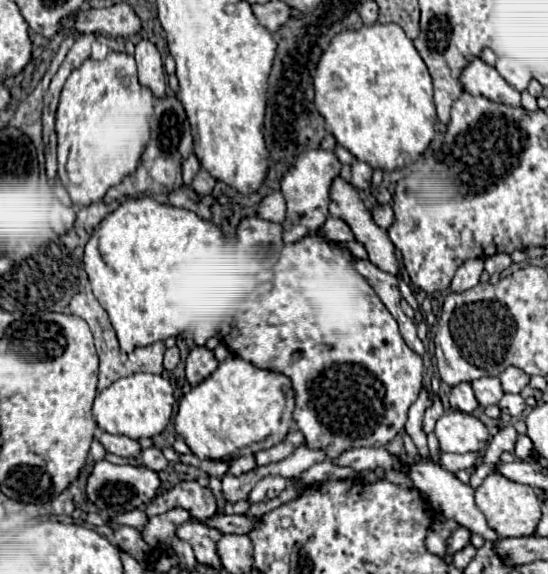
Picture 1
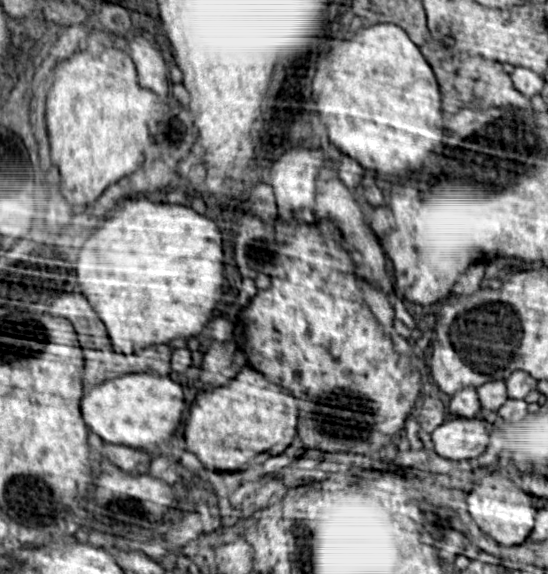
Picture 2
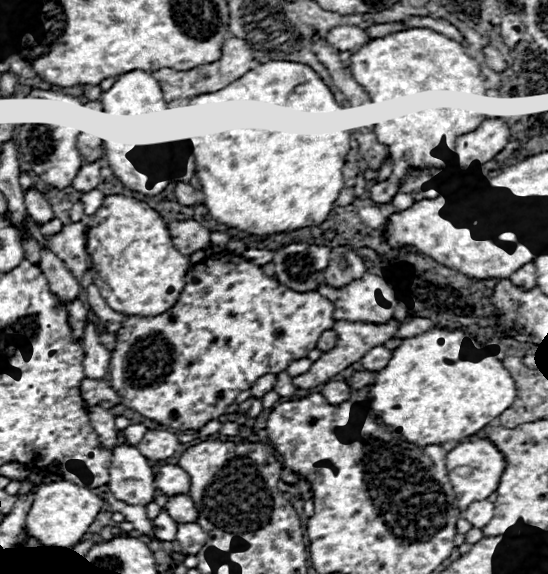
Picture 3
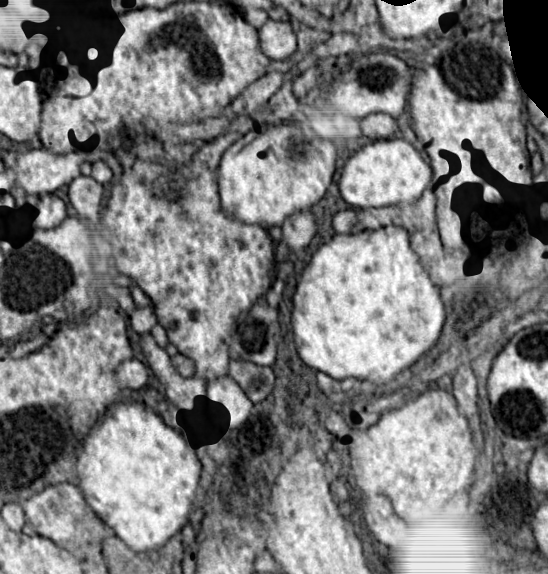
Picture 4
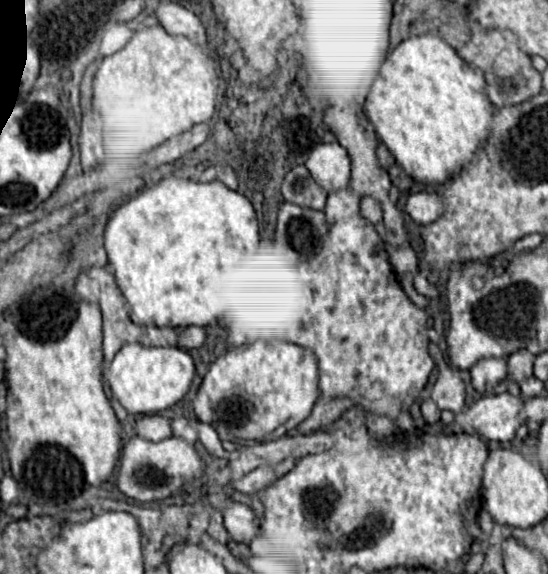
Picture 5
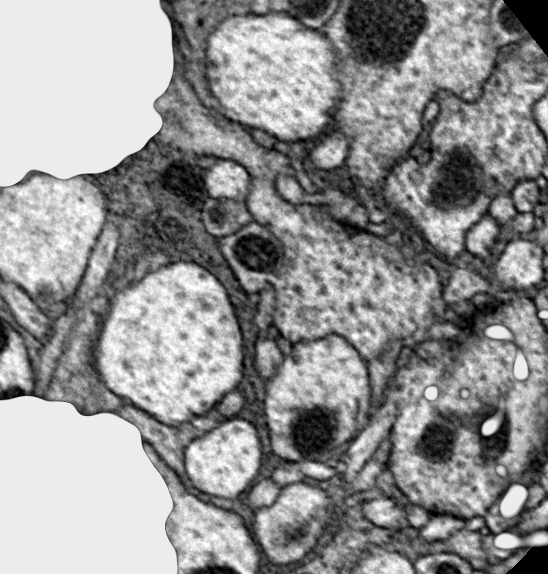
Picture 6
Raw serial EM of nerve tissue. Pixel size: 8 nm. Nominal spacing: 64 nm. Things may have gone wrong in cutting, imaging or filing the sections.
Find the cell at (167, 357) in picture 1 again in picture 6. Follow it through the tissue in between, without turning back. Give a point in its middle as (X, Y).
(232, 403)

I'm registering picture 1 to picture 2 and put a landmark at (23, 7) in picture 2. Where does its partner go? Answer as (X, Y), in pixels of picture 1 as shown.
(43, 16)

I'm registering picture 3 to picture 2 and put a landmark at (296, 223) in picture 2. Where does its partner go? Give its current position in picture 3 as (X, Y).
(328, 304)

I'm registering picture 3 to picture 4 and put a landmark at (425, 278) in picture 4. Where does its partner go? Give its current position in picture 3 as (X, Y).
(242, 77)

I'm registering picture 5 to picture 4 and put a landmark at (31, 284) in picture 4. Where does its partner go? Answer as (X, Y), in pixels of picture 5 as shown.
(513, 307)

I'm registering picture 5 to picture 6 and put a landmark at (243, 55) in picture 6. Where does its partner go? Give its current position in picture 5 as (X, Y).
(422, 77)

